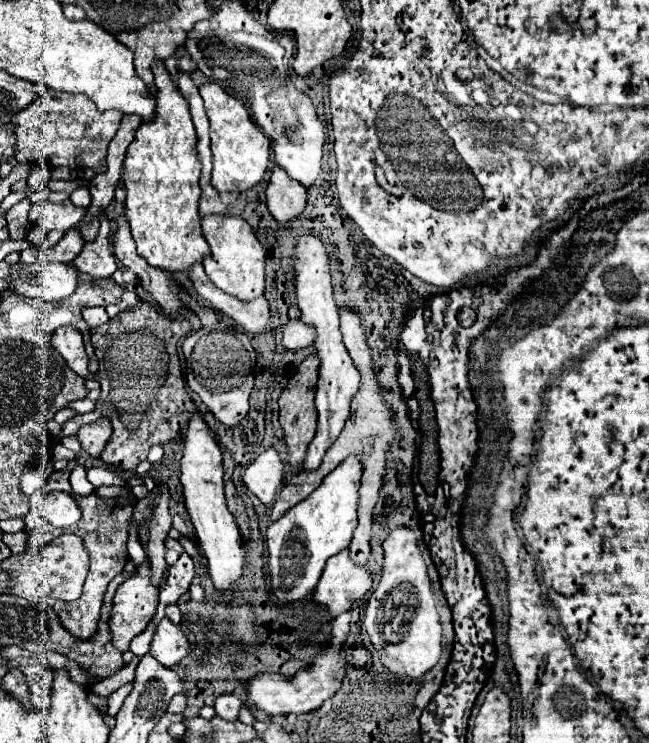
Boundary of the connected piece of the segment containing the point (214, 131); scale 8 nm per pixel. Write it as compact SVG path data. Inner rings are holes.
M207 83L199 87L205 101L207 117L211 123L211 151L213 151L213 177L211 185L217 191L247 191L263 181L269 167L271 141L263 129L251 119L247 105L229 95L221 85Z

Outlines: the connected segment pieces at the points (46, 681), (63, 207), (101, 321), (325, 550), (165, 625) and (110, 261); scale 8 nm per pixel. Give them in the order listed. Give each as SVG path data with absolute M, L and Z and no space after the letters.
M27 665L27 667L21 667L21 671L25 673L25 677L29 681L33 705L41 711L47 711L47 707L51 707L51 691L53 691L51 669L47 669L43 665Z
M43 201L43 203L33 205L29 221L45 231L53 231L53 229L69 231L83 219L83 215L85 215L85 209L75 207L71 201L65 201L59 205Z
M85 307L83 309L83 319L89 327L99 327L99 325L105 325L109 321L109 317L105 313L105 307Z
M349 455L307 499L291 507L283 517L269 525L269 583L279 601L295 603L305 599L305 595L317 585L327 559L351 543L359 517L357 507L363 469L361 459L357 455Z
M163 617L153 635L149 653L155 655L155 659L161 665L175 667L181 663L181 659L185 659L189 655L191 647L193 647L193 643L189 641L187 633L181 631L181 627L175 625L169 617Z
M101 217L101 227L97 237L85 243L83 251L73 261L81 273L87 273L93 279L109 279L117 271L117 261L115 255L111 253L109 231L111 231L109 219Z

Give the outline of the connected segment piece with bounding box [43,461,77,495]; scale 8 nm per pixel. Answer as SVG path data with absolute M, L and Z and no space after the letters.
M69 461L69 465L63 469L63 471L55 471L53 475L49 475L47 477L47 483L45 483L45 491L55 491L55 489L59 489L59 491L65 491L65 493L73 493L71 491L71 485L69 485L69 475L71 475L71 471L75 469L75 465L77 465L77 461Z

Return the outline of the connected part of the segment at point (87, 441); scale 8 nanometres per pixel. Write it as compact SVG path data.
M99 419L93 425L83 425L77 433L83 449L91 455L91 457L99 457L103 447L107 445L109 437L111 437L111 423L107 419Z

